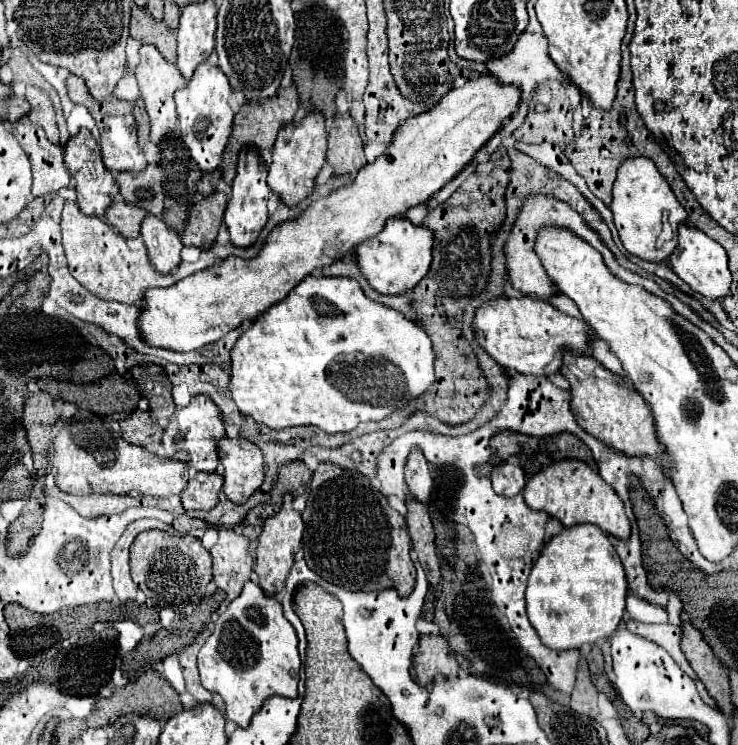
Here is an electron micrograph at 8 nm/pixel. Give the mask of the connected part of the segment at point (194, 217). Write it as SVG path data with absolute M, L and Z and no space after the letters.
M214 192L212 196L192 206L190 220L186 224L186 230L182 232L184 246L196 246L200 250L208 250L214 246L218 230L222 226L226 202L228 198L224 194Z

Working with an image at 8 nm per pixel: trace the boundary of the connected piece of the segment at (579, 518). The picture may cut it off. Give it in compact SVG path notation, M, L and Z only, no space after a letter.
M566 460L554 462L542 472L534 474L524 490L524 500L532 510L544 510L548 516L560 520L566 528L576 524L594 524L610 536L620 540L628 540L630 536L630 522L624 514L624 502L618 494L600 478L592 464Z

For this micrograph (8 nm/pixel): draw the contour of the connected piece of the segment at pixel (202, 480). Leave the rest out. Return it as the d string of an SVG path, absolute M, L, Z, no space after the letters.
M198 472L182 490L184 510L212 510L218 504L218 492L222 490L224 478L220 474Z

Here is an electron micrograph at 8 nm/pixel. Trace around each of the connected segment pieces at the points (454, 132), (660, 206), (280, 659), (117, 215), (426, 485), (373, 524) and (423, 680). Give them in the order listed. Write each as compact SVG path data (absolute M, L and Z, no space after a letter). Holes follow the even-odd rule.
M490 74L480 76L478 80L468 80L464 86L454 88L432 110L410 118L410 122L404 122L396 130L396 136L390 142L388 150L380 158L376 158L376 162L366 164L358 172L356 180L350 186L336 190L334 194L312 202L310 208L306 208L306 212L298 220L280 224L266 238L266 244L256 258L242 260L236 256L228 256L222 264L214 264L202 272L196 272L196 274L180 280L174 286L146 290L142 296L144 304L140 306L140 316L136 322L140 338L148 346L166 348L166 350L174 350L174 352L192 352L192 350L198 350L198 348L210 344L210 342L220 340L230 330L236 330L244 320L258 318L264 310L268 310L276 302L284 300L288 296L288 292L302 278L312 274L316 268L330 266L332 262L336 262L342 256L346 256L348 252L352 252L364 240L382 232L388 218L398 218L406 210L414 208L416 204L430 200L502 128L504 120L508 120L510 114L516 110L516 106L520 102L520 94L522 94L520 88L502 86Z
M628 158L618 168L618 178L612 190L610 210L614 214L614 224L622 246L632 254L648 262L666 262L676 248L676 242L666 242L662 248L656 248L656 240L662 232L664 220L670 222L674 234L680 224L686 224L686 210L674 198L668 182L658 174L650 158Z
M246 582L242 594L216 620L214 634L198 654L198 668L202 686L208 692L220 694L226 704L226 718L240 728L250 724L250 718L262 708L266 698L296 698L300 672L298 638L282 614L282 604L274 596L264 594L258 584ZM224 632L230 632L228 640L222 638Z
M114 202L106 212L108 224L114 226L124 238L140 236L140 224L146 218L146 210L128 204L128 202Z
M412 450L408 462L406 462L406 484L414 500L428 504L432 494L432 476L428 470L428 462L422 456L420 450Z
M318 464L302 520L304 560L326 582L356 592L394 588L402 598L414 590L416 568L410 560L412 540L406 520L364 474L338 464Z
M420 636L418 652L414 656L414 672L420 686L430 684L438 674L446 678L458 676L458 662L442 636Z

